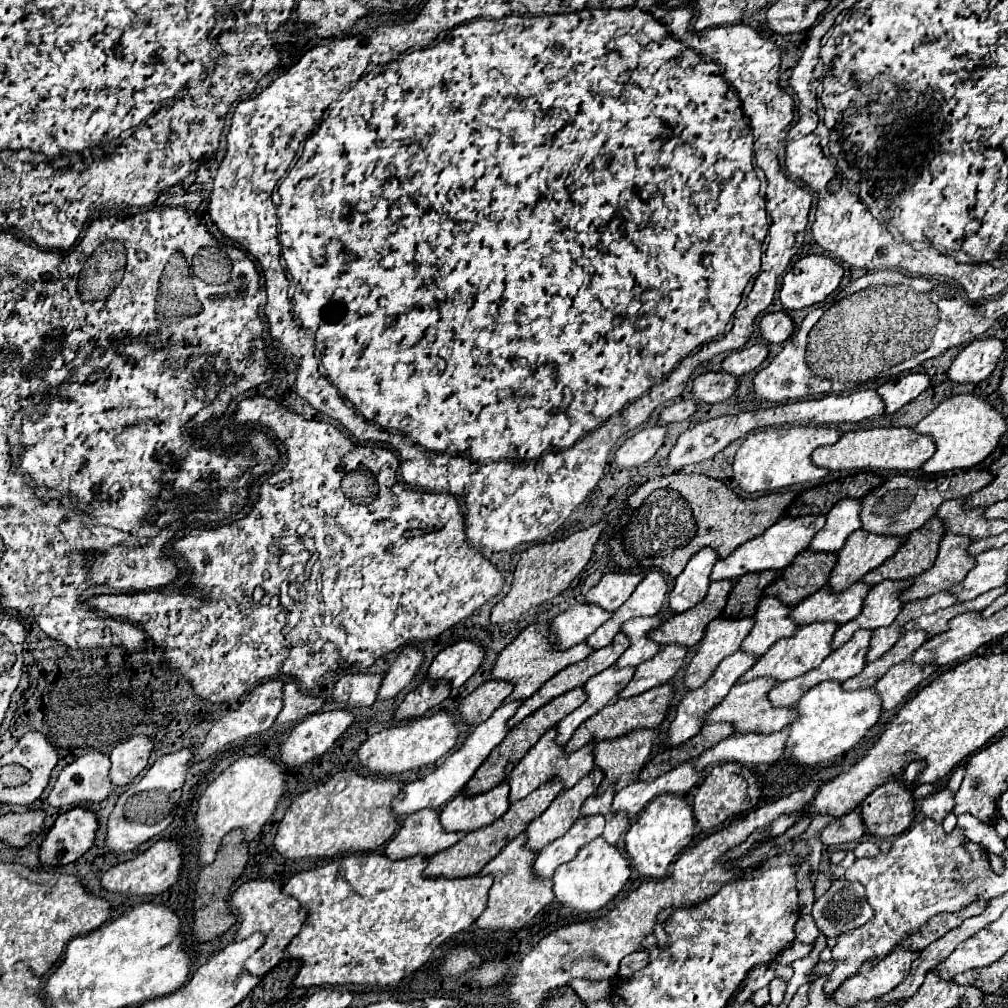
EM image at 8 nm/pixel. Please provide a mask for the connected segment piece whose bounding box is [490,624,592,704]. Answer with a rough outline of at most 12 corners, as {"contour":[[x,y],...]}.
{"contour":[[530,624],[498,654],[492,680],[526,700],[556,672],[584,660],[584,642],[548,644],[548,624]]}

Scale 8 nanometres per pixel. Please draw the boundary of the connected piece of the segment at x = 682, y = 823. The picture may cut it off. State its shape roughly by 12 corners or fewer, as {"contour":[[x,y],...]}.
{"contour":[[654,798],[626,832],[640,876],[666,878],[692,842],[692,808]]}

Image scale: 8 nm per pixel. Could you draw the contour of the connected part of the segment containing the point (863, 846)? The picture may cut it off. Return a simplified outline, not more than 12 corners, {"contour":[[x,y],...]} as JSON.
{"contour":[[860,842],[852,852],[856,858],[876,856],[878,844]]}

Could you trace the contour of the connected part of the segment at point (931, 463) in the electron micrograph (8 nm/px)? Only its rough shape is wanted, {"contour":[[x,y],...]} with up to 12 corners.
{"contour":[[972,394],[948,398],[914,426],[936,452],[922,472],[972,468],[1006,430]]}

